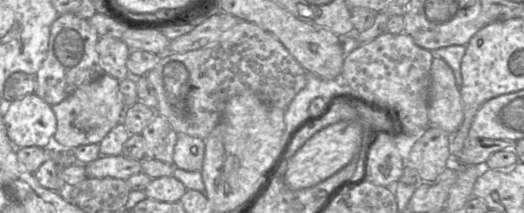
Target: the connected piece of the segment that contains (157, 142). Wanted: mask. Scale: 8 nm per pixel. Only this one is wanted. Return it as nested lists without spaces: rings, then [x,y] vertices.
[[[156,114],[141,134],[145,140],[145,158],[173,164],[174,147],[179,135],[163,116]]]

